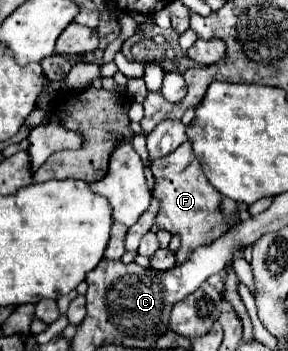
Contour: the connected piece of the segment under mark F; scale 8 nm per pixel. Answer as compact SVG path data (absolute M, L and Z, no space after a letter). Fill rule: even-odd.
M185 141L179 145L171 155L165 159L157 159L151 163L151 171L155 177L155 187L153 187L153 197L159 199L159 213L155 219L157 229L165 229L169 233L179 233L181 235L181 247L175 253L177 265L185 263L193 249L201 245L213 243L217 237L227 233L227 225L223 215L219 213L219 201L221 195L211 183L205 179L201 165L197 163L191 143Z

